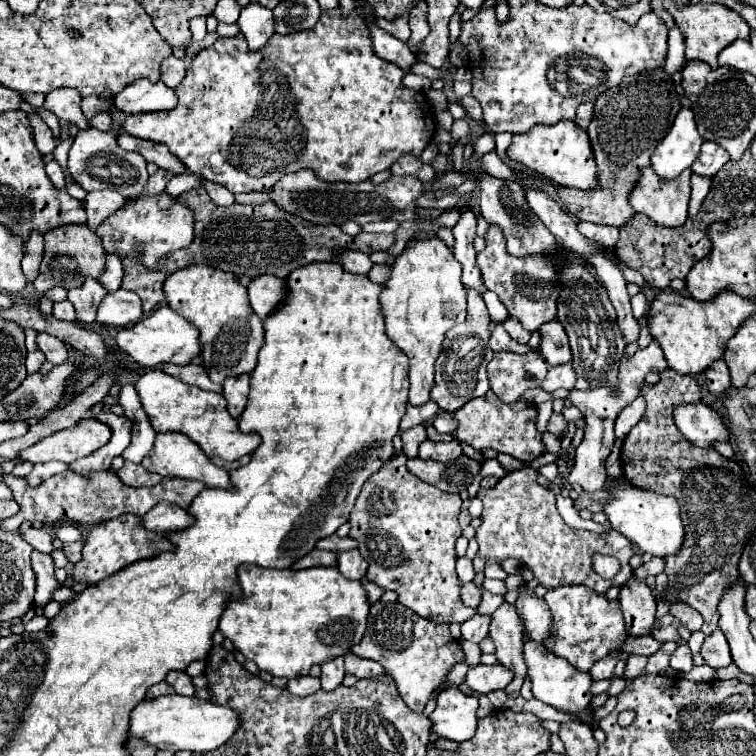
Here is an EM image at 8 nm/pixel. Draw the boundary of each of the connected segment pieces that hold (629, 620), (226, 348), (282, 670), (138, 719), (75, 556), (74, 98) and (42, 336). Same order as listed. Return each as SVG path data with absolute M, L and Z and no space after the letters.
M629 579L619 593L619 603L629 635L649 635L655 625L657 601L653 597L653 591L645 585L645 581Z
M191 265L185 269L179 269L175 275L171 275L163 283L163 291L167 297L169 307L187 319L191 325L199 329L199 341L201 341L201 359L207 369L207 375L215 383L223 383L227 377L251 373L257 365L257 349L263 345L263 325L261 319L253 313L247 301L247 289L239 285L237 277L231 273L223 273L217 269L211 269L207 265Z
M239 565L237 579L241 597L231 599L221 615L219 631L235 645L235 649L247 659L257 663L261 671L269 671L273 677L297 677L307 675L311 665L319 665L329 657L343 655L365 633L365 621L369 615L367 593L359 581L345 581L337 567L311 567L305 571L293 569L265 569L259 565Z
M161 695L157 699L141 701L129 717L129 735L137 739L145 739L149 745L157 749L169 751L211 751L223 745L239 727L239 717L233 709L215 705L211 701L203 701L197 697L185 695Z
M83 541L63 545L63 551L65 551L65 555L67 555L67 559L69 559L71 565L75 565L75 563L81 561L81 549L83 549Z
M55 89L45 95L43 107L53 111L61 121L75 123L79 129L87 129L89 121L81 113L81 95L75 89Z
M37 333L37 345L45 353L47 361L53 365L61 365L67 359L67 347L61 339L49 335L49 333Z

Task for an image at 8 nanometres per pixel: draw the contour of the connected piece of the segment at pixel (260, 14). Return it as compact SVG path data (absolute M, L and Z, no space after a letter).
M249 3L247 7L241 9L237 25L241 33L245 35L251 51L263 49L263 45L275 33L275 19L273 19L271 9L259 7L255 3Z

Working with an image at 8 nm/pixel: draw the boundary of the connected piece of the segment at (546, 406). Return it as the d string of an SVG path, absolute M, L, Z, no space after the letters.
M545 401L541 405L537 405L537 429L541 433L545 433L545 427L547 427L547 421L549 421L553 414L553 401Z

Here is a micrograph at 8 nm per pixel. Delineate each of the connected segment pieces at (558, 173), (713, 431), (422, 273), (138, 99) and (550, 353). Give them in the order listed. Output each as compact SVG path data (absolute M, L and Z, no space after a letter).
M557 121L555 125L535 125L523 135L515 135L507 149L513 161L527 165L529 169L543 173L547 179L557 181L563 187L575 187L583 191L599 189L597 165L587 131L583 131L575 121Z
M705 403L679 405L679 409L675 409L675 425L687 441L703 449L711 449L715 443L729 441L731 437L723 417Z
M425 239L425 241L411 241L407 243L405 251L395 259L393 271L389 281L385 283L385 289L379 297L385 313L385 325L387 335L395 341L397 347L401 347L409 357L409 403L411 405L425 405L431 401L431 387L435 385L435 359L441 353L441 345L445 339L445 333L455 325L461 323L465 317L465 287L461 283L461 263L455 259L453 251L439 239Z
M139 79L115 95L115 105L125 113L167 111L177 107L177 95L175 89L167 87L163 81L151 83L147 79Z
M551 321L551 323L543 325L543 329L539 329L539 333L541 333L541 353L551 367L571 361L567 333L565 333L563 325L559 325L559 321Z

